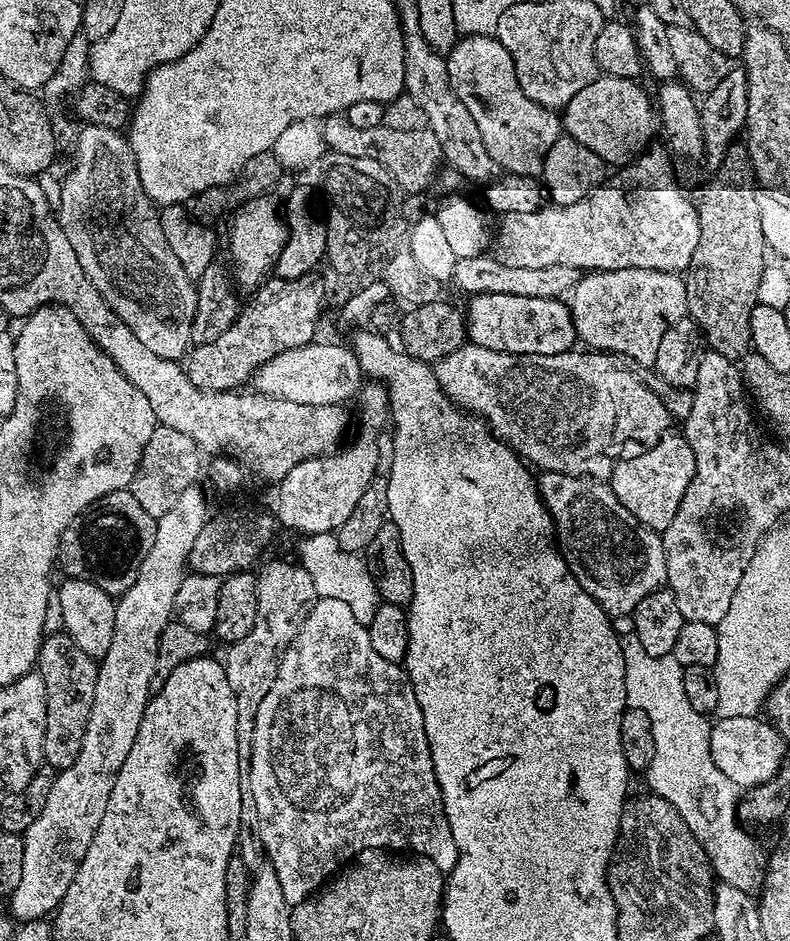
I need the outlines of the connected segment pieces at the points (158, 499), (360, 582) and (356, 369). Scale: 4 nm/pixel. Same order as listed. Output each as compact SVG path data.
M165 424L153 427L150 442L146 442L146 450L142 450L138 470L130 485L134 499L142 506L142 510L157 518L166 514L166 510L170 510L170 506L174 506L174 502L182 498L182 490L193 487L197 483L200 456L202 457L202 449L196 445L194 438L178 430L170 430L170 426Z
M331 532L304 536L300 544L299 563L310 574L317 597L336 598L353 612L354 618L366 626L374 618L377 606L382 602L376 593L374 578L370 578L368 563L359 552L347 552L338 546L338 538Z
M313 342L270 358L270 362L263 364L252 376L251 387L264 396L302 402L302 406L347 405L348 400L355 401L366 377L353 349L343 348L340 344L320 343Z

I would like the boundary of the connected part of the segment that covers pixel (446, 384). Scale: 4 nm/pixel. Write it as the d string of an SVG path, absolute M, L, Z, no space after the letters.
M465 342L454 354L437 360L438 386L451 404L484 421L492 435L529 465L545 472L607 481L614 466L633 454L653 448L670 428L668 411L634 371L619 368L607 352L573 350L562 354L510 354Z

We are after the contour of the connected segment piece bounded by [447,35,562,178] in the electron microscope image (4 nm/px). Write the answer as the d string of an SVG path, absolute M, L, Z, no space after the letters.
M491 35L470 36L461 39L458 51L449 55L447 61L450 86L456 91L456 96L462 102L462 106L466 106L466 110L470 110L474 122L478 122L482 142L497 169L514 176L539 177L543 173L544 159L550 146L554 146L554 142L562 135L560 120L556 117L559 115L555 111L534 103L530 98L526 98L526 94L520 89L510 54Z

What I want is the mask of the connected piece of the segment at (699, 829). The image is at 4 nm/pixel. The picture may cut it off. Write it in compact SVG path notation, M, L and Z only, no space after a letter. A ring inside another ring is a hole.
M635 634L623 641L626 666L627 707L642 710L654 730L654 762L650 762L646 779L651 795L660 796L678 810L682 822L704 848L717 881L738 886L738 890L755 893L763 885L766 852L747 832L738 809L742 799L737 788L710 756L712 724L705 713L694 710L686 698L684 667L670 656L651 656L642 650Z

